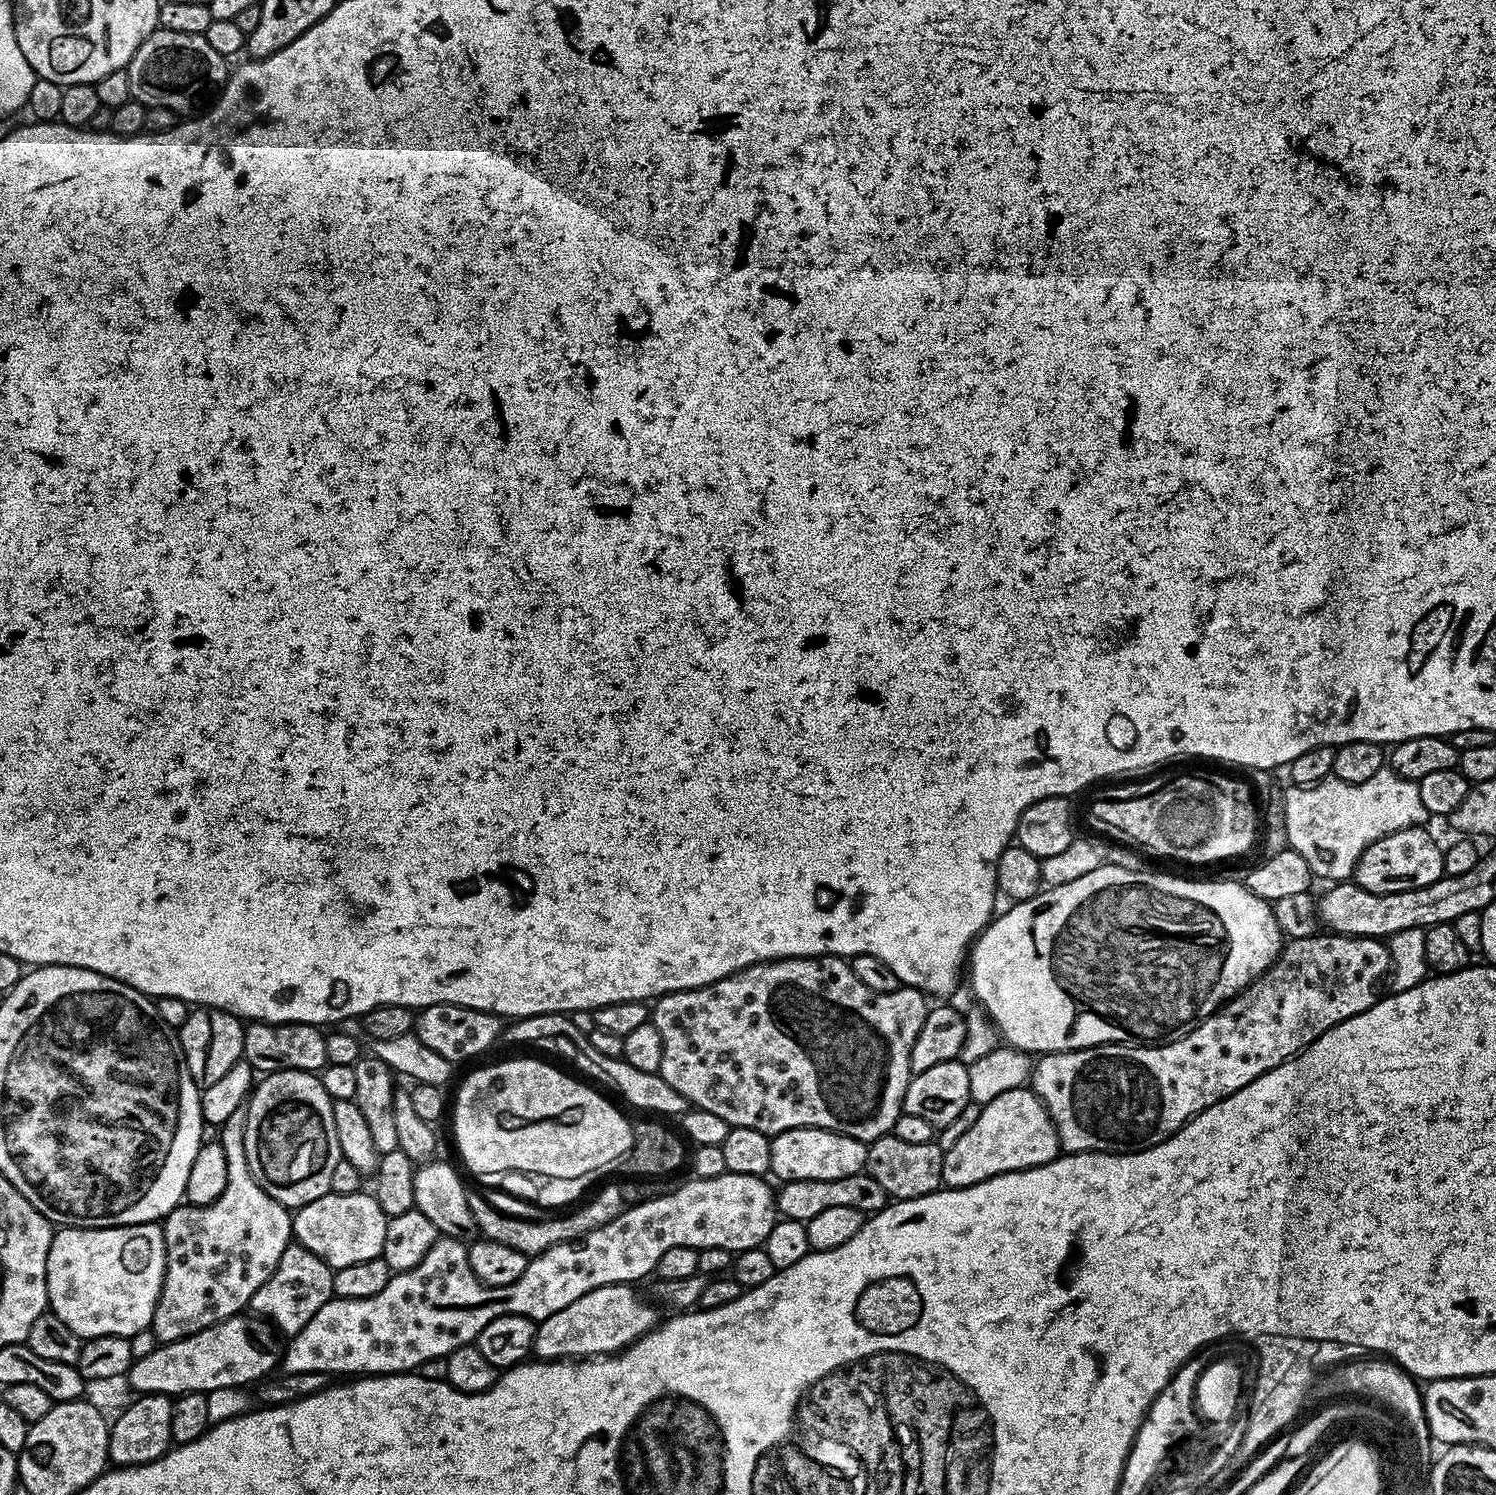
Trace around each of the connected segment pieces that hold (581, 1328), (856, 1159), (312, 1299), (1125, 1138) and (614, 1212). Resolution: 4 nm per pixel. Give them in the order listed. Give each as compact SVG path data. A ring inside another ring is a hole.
M607 1284L598 1290L590 1290L590 1294L582 1294L582 1298L578 1298L578 1302L570 1302L570 1306L558 1310L558 1314L550 1314L550 1318L537 1323L536 1337L532 1347L533 1353L541 1360L566 1360L610 1356L623 1352L629 1344L641 1340L658 1323L657 1305L651 1299L643 1300L634 1289L632 1284Z
M795 1128L786 1130L771 1137L772 1141L772 1171L777 1181L790 1180L829 1180L830 1178L846 1178L850 1174L865 1171L864 1163L868 1157L868 1144L863 1140L855 1140L843 1136L841 1132L827 1132L824 1128Z
M290 1242L286 1250L282 1250L282 1258L278 1258L278 1266L270 1274L270 1278L262 1282L262 1286L258 1286L258 1290L252 1295L251 1311L271 1322L281 1333L284 1331L285 1337L294 1337L302 1330L302 1326L306 1326L306 1322L310 1322L310 1318L314 1318L314 1314L318 1314L318 1310L322 1310L322 1306L326 1306L328 1300L333 1299L333 1271L329 1264L322 1262L322 1258L310 1254L310 1250L306 1250L301 1244Z
M1315 934L1310 937L1302 937L1301 940L1289 939L1283 945L1282 951L1275 964L1263 972L1257 980L1253 980L1248 987L1236 993L1231 1000L1216 1009L1211 1016L1201 1020L1190 1034L1186 1034L1182 1039L1174 1041L1172 1044L1157 1044L1155 1046L1137 1046L1131 1044L1099 1044L1093 1048L1079 1048L1069 1052L1049 1052L1041 1055L1035 1061L1030 1077L1030 1087L1036 1093L1038 1099L1044 1103L1050 1118L1056 1123L1056 1133L1060 1139L1061 1149L1065 1153L1070 1152L1141 1152L1158 1142L1162 1142L1167 1136L1173 1136L1183 1124L1188 1123L1196 1113L1214 1106L1222 1098L1242 1090L1254 1078L1258 1078L1264 1072L1285 1064L1299 1052L1303 1052L1309 1044L1313 1044L1316 1039L1326 1030L1330 1030L1334 1025L1340 1024L1346 1018L1354 1014L1362 1014L1370 1006L1374 1006L1376 1001L1381 999L1380 983L1385 983L1392 967L1392 955L1388 952L1387 943L1383 939L1374 936L1341 936L1339 934Z
M616 1182L606 1185L596 1197L593 1195L587 1202L581 1203L563 1214L553 1214L543 1218L509 1216L507 1212L501 1212L487 1195L475 1191L469 1191L468 1205L470 1214L474 1214L477 1233L485 1240L502 1242L502 1246L514 1246L514 1250L522 1250L530 1258L540 1252L550 1250L550 1246L568 1244L571 1240L580 1239L581 1236L598 1226L606 1226L606 1222L610 1222L626 1207L620 1193L620 1184ZM479 1194L484 1196L479 1196Z

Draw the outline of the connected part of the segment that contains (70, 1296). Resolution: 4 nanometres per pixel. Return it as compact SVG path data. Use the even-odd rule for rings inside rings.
M159 1223L155 1224L127 1224L121 1228L69 1228L61 1227L53 1235L50 1242L50 1254L46 1258L46 1282L48 1283L48 1302L51 1311L55 1312L74 1334L82 1338L93 1336L126 1336L132 1337L134 1334L145 1331L151 1325L152 1315L156 1309L156 1303L162 1290L164 1281L164 1267L166 1266L166 1250L164 1248L164 1230Z

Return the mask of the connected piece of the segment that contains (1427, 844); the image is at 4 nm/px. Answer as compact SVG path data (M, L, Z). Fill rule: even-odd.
M1413 826L1410 828L1400 828L1394 834L1386 834L1382 838L1378 838L1378 842L1374 842L1370 846L1366 846L1366 850L1362 850L1362 854L1356 863L1354 873L1354 883L1362 890L1370 890L1370 894L1398 894L1402 890L1418 890L1422 886L1430 886L1430 882L1438 882L1440 877L1444 875L1444 848L1441 845L1436 845L1436 840L1427 832L1427 827Z

